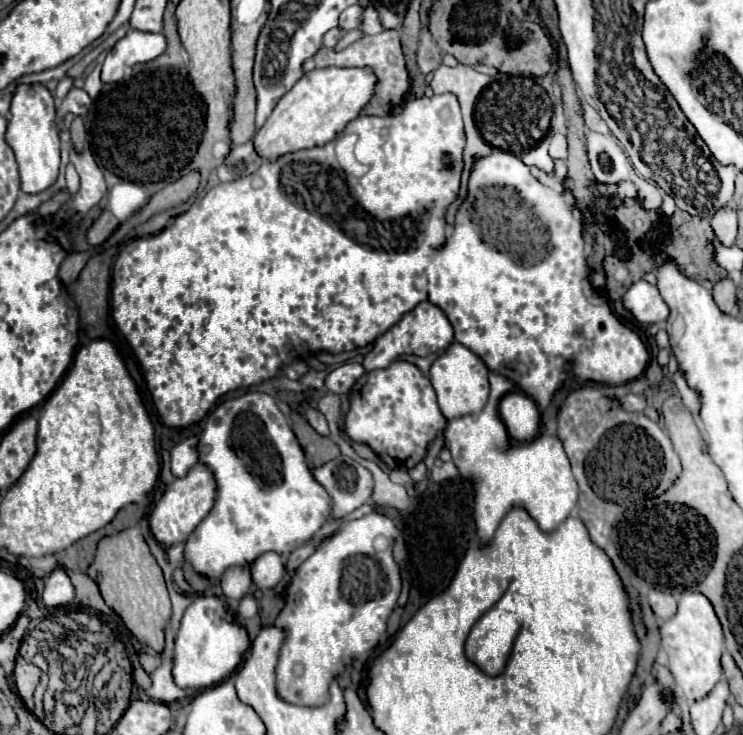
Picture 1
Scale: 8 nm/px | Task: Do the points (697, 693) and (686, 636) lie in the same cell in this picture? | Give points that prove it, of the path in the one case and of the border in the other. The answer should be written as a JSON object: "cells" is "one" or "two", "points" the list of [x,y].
{"cells":"one","points":[[690,661]]}

